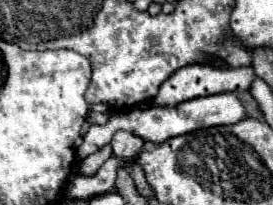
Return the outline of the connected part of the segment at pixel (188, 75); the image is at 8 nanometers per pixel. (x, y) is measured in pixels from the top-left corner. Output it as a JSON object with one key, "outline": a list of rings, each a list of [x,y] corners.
{"outline":[[[189,64],[179,70],[175,70],[159,88],[159,94],[155,96],[157,106],[175,106],[179,102],[199,98],[199,96],[209,96],[209,94],[221,94],[221,92],[245,92],[249,90],[251,82],[255,80],[255,72],[251,66],[241,66],[241,68],[227,68],[219,70],[211,64]]]}

